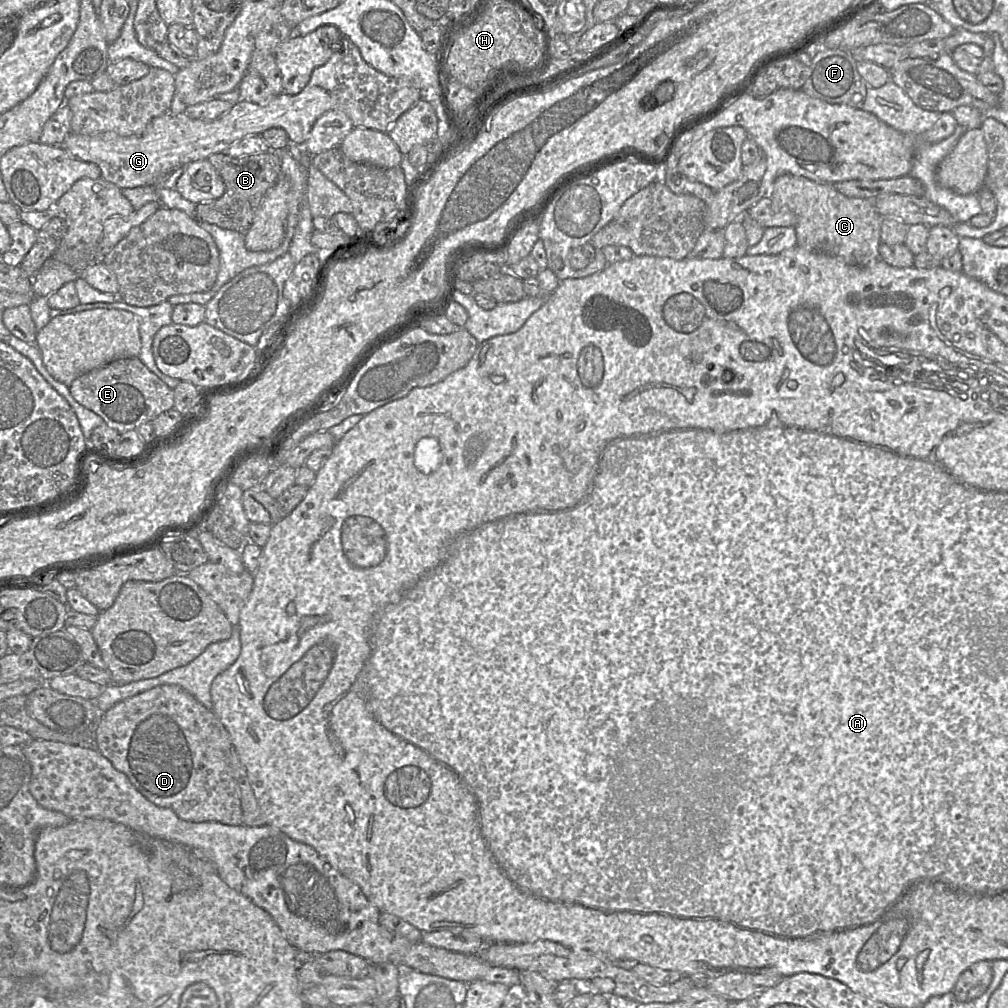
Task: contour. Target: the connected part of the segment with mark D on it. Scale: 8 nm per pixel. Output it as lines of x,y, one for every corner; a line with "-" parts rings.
174,684
156,686
150,690
137,694
118,702
106,712
102,713
95,721
96,749
108,758
113,766
124,773
135,788
151,802
158,806
172,809
179,817
189,821
216,821
229,825
242,825
243,813
241,807
240,788
229,764
233,750
230,735
213,710
206,708
192,694
182,687

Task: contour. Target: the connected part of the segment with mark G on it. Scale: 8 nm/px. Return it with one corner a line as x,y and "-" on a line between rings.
342,36
341,49
332,54
324,65
312,72
308,84
297,95
280,93
264,106
239,100
227,113
215,120
192,119
185,112
173,113
167,111
154,118
148,124
144,133
138,136
124,137
109,132
79,135
70,132
61,146
74,157
98,165
101,170
101,178
115,184
121,190
156,186
159,182
163,185
163,181
178,168
187,166
191,162
208,159
210,155
215,153
225,153
231,145
239,140
252,135
261,135
270,128
283,129
289,142
305,143
315,121
331,110
339,110
345,113
354,128
368,128
388,133
389,128
395,121
421,98
421,91
412,82
401,77
387,76
377,71
364,61
356,45
348,37

